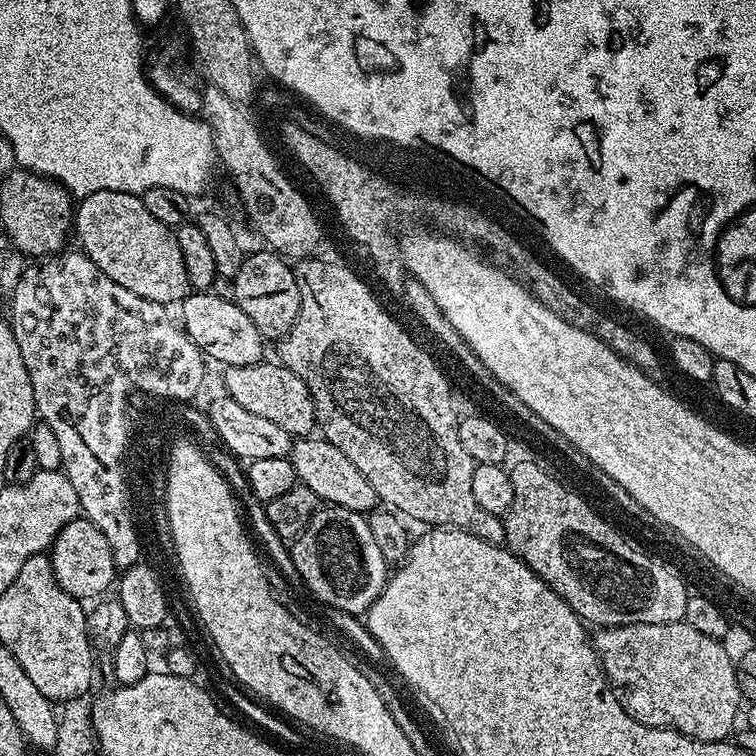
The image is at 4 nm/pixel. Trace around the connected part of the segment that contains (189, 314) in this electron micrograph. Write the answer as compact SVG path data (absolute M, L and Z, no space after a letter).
M193 291L184 297L179 305L184 315L182 327L190 339L195 342L200 351L209 361L217 360L220 366L246 366L259 364L265 359L265 337L258 330L248 315L236 305L235 300L227 300L213 296L211 291Z

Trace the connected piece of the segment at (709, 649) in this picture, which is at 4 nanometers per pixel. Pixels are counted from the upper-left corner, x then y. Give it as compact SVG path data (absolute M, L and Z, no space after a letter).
M686 622L679 624L617 624L615 626L604 626L599 629L600 633L595 633L594 643L596 645L596 653L600 655L600 663L604 665L604 672L608 675L609 680L622 693L622 699L625 708L629 714L634 716L638 722L642 722L651 728L672 728L676 732L681 732L687 736L693 736L696 740L723 740L727 741L728 736L732 732L732 727L736 724L736 715L741 715L742 704L740 708L740 700L742 701L742 693L740 691L740 682L736 673L737 661L731 656L726 649L723 648L721 641L715 636L707 636L706 634L694 630L694 626L690 626Z

